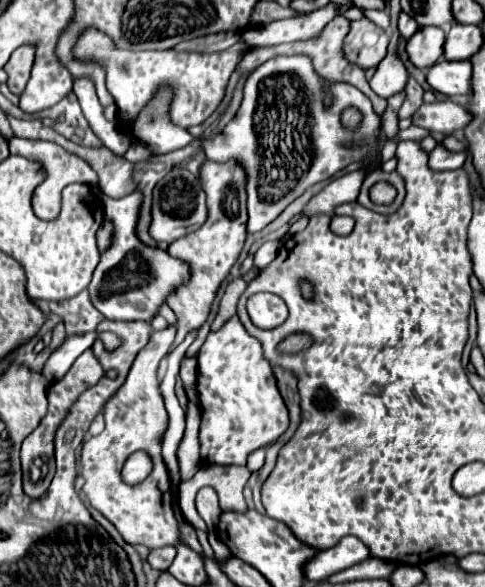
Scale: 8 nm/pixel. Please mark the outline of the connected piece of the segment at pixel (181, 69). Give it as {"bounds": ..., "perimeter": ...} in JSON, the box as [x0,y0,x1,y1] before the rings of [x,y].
{"bounds":[73,26,249,132],"perimeter":[[[95,26],[81,32],[81,36],[75,42],[73,48],[75,56],[83,62],[97,62],[105,68],[107,76],[107,90],[113,96],[117,108],[119,108],[119,120],[123,130],[129,132],[131,122],[137,120],[137,116],[149,106],[153,96],[159,92],[157,88],[169,86],[173,90],[171,104],[169,104],[169,118],[175,126],[191,128],[201,122],[205,122],[221,104],[225,96],[227,82],[245,56],[249,52],[249,46],[245,42],[237,42],[227,50],[203,54],[203,52],[177,52],[177,50],[159,50],[159,52],[135,52],[135,50],[123,50],[113,44],[113,40],[97,30]]]}

